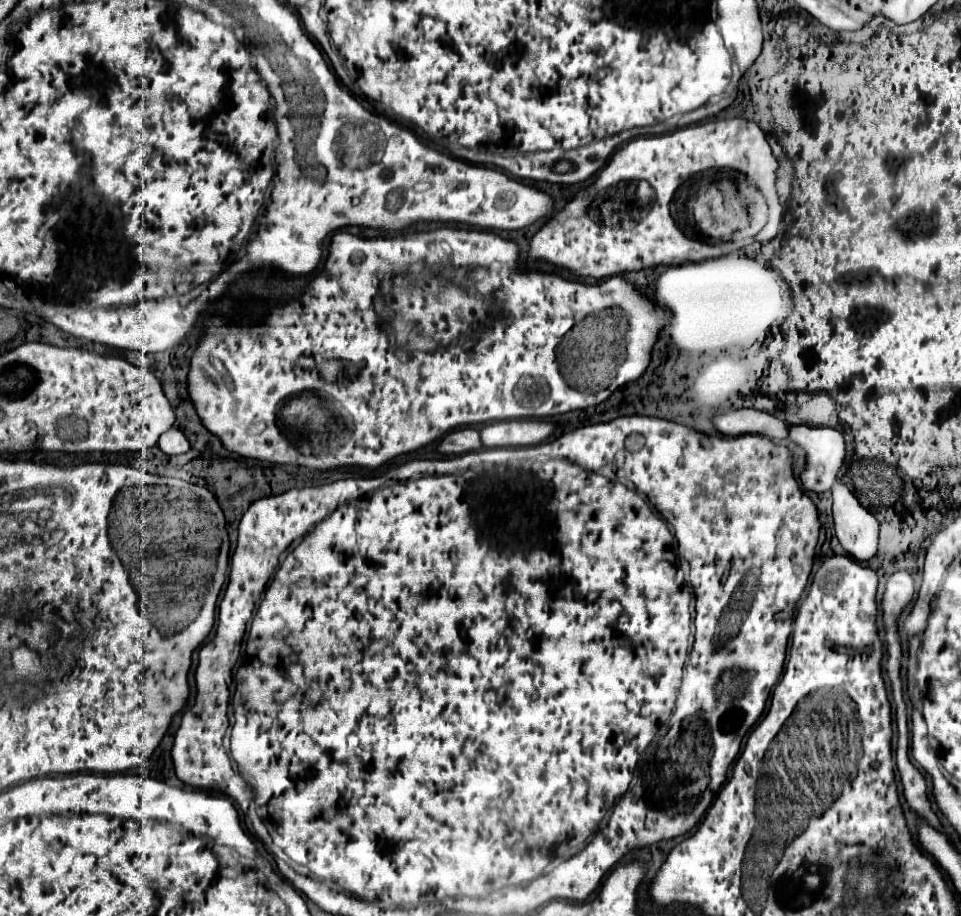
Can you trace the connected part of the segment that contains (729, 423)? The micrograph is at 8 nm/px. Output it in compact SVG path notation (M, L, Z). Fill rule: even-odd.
M739 409L713 417L715 427L723 435L761 435L769 439L787 439L791 423L779 421L773 415L757 409Z

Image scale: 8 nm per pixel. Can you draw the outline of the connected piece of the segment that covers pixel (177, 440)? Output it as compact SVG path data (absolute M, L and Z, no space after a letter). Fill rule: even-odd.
M173 427L159 437L159 449L165 455L181 455L181 453L187 453L191 447L189 447L189 441L185 439L185 435Z

